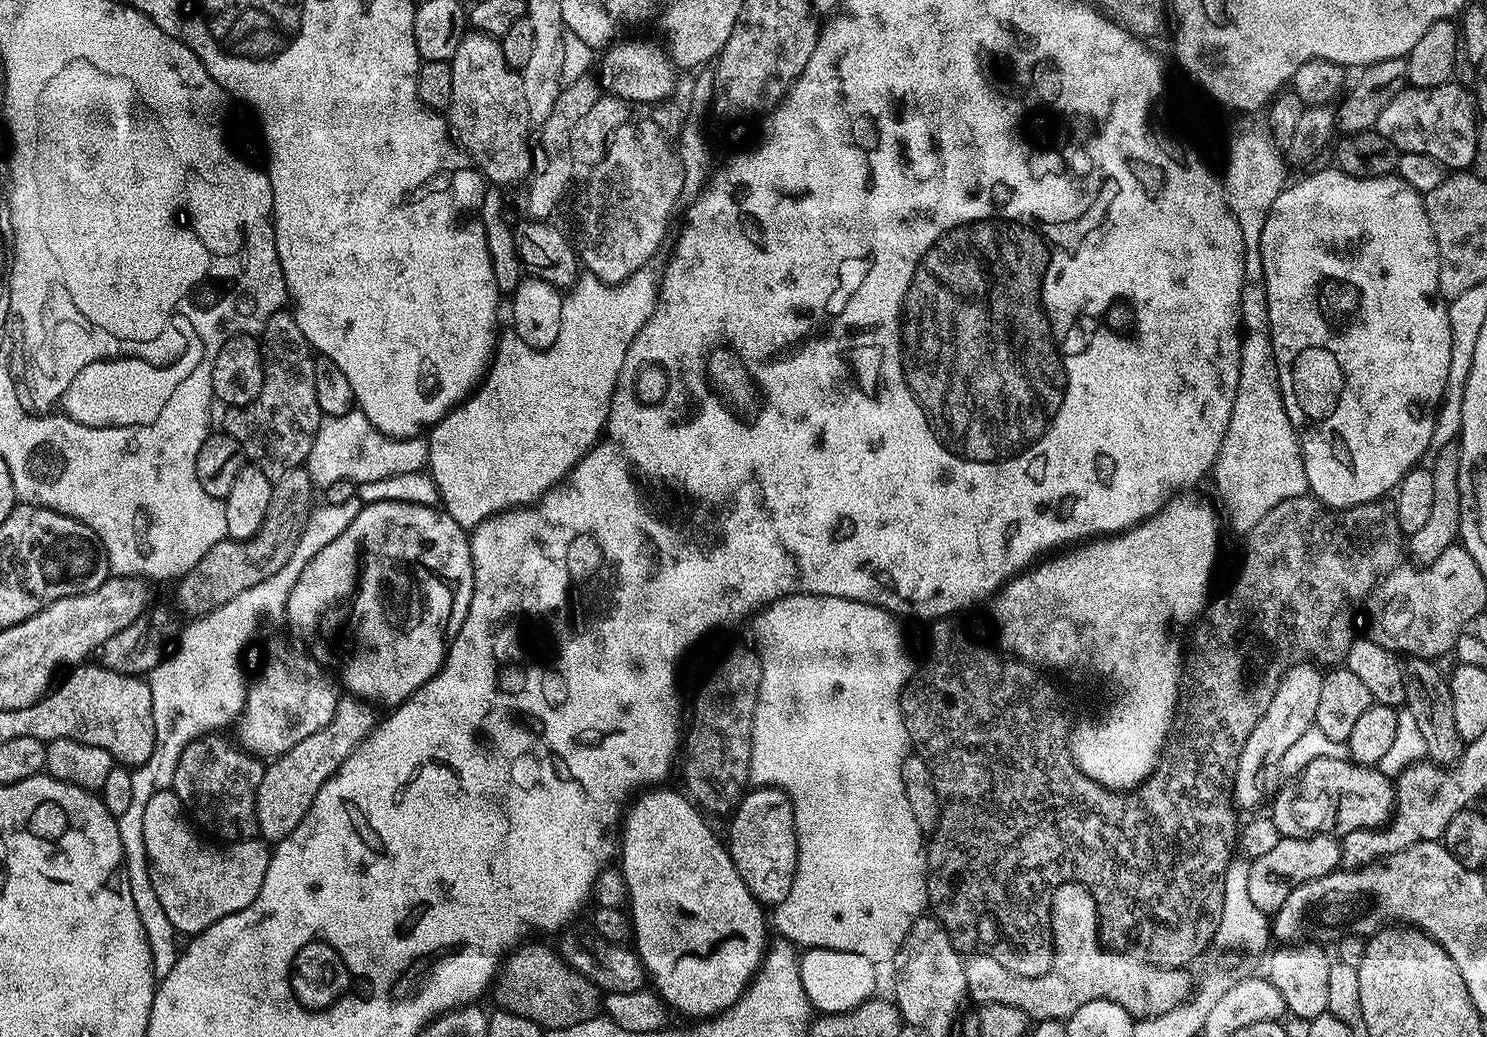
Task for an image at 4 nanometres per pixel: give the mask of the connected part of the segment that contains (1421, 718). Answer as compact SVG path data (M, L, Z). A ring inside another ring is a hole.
M1411 657L1404 667L1406 682L1405 705L1414 716L1425 741L1429 761L1440 767L1453 767L1464 753L1466 742L1458 734L1455 725L1453 696L1450 694L1448 680L1440 674L1436 664L1431 661Z

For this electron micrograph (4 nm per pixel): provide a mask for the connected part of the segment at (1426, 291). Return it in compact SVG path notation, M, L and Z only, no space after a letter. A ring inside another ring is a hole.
M1339 170L1332 172L1316 172L1312 180L1300 180L1293 186L1285 186L1280 197L1274 201L1272 212L1266 218L1264 227L1264 242L1262 251L1264 254L1264 285L1266 286L1266 302L1268 303L1268 315L1272 318L1272 345L1274 346L1274 358L1278 362L1280 371L1280 389L1284 405L1288 411L1290 422L1300 435L1300 449L1304 455L1306 466L1306 478L1308 479L1308 492L1327 504L1329 508L1349 508L1358 506L1361 502L1376 502L1381 499L1383 492L1391 493L1394 486L1399 485L1401 479L1408 473L1408 469L1417 467L1418 462L1424 460L1424 449L1430 442L1434 413L1440 409L1442 390L1446 386L1448 377L1448 309L1442 306L1438 299L1440 290L1440 253L1434 250L1432 227L1424 214L1423 195L1417 194L1413 188L1408 187L1405 180L1399 178L1381 178L1379 180L1358 180L1350 174Z

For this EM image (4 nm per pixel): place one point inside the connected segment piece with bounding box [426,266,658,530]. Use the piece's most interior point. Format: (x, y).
(536, 413)

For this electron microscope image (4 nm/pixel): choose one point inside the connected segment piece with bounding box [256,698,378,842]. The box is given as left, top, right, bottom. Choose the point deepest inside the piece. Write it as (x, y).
(288, 788)

